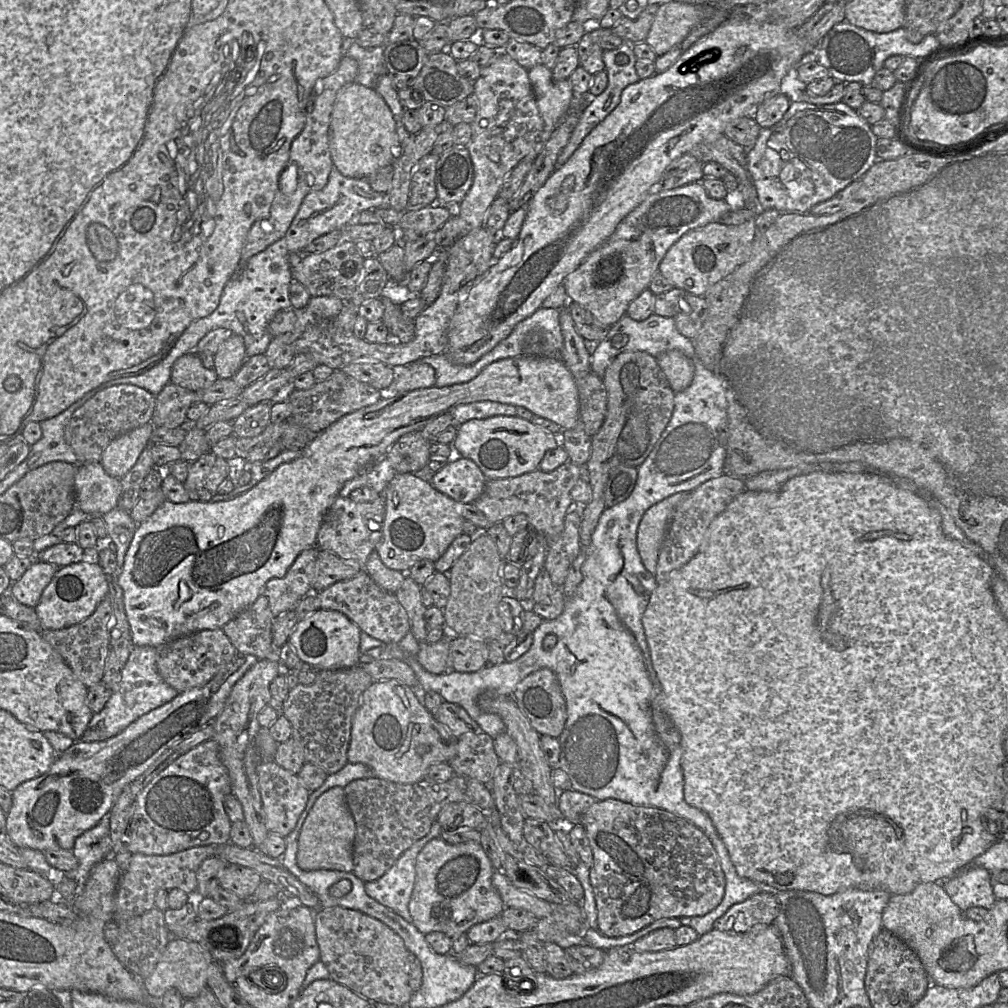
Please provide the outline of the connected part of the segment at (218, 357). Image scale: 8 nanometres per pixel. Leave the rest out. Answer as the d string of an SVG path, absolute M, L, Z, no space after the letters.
M232 335L214 354L214 367L219 378L232 378L246 360L244 340L241 336Z

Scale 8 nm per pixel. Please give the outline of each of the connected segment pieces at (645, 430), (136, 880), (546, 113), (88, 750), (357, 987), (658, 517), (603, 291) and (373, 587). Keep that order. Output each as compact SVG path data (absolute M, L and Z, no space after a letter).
M627 351L619 354L607 367L603 376L607 390L606 416L599 431L592 437L591 455L585 468L592 488L592 497L581 514L580 543L589 547L592 533L605 507L604 490L612 469L618 466L639 467L652 451L666 428L674 409L674 395L665 374L655 357L643 351Z
M218 845L196 846L169 855L132 854L126 871L121 872L115 896L114 920L125 922L155 907L158 890L180 889L187 894L197 891L197 871L204 860L217 855Z
M544 64L528 70L545 133L551 133L567 115L574 92L569 79L556 80Z
M237 653L204 686L191 688L169 702L142 715L123 731L104 741L74 742L57 755L49 770L21 783L12 793L12 807L6 813L4 832L17 847L41 850L74 847L75 840L95 827L137 777L165 751L211 724L221 712L235 683L259 660Z
M344 907L318 909L315 914L316 940L320 961L326 966L329 978L349 988L371 1003L407 1006L413 991L409 986L408 954L403 939L381 921L360 911Z
M678 492L657 502L643 514L637 530L637 548L644 567L655 574L660 547L676 507L689 492Z
M693 182L671 190L655 189L651 191L635 209L620 221L612 235L564 278L562 284L569 301L577 302L590 311L602 326L611 327L626 314L629 304L642 291L648 289L666 252L680 237L691 230L721 221L729 211L731 211L731 207L728 202L725 199L711 198L700 182Z
M364 569L351 579L339 581L318 592L317 596L320 601L320 609L342 612L362 632L382 641L384 644L397 645L410 632L407 612L396 595L377 585Z

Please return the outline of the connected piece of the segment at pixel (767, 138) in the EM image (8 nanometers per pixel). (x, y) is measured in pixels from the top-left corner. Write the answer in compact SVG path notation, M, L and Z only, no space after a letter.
M842 101L821 105L791 102L782 119L770 128L761 128L756 143L747 149L748 171L757 191L759 212L775 209L783 213L809 213L812 207L860 179L878 160L877 137L871 126L858 110Z

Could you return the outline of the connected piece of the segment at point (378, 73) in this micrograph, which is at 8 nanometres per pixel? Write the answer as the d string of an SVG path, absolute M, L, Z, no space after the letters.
M357 42L351 45L347 55L358 63L356 83L376 89L379 78L386 73L383 50L383 46L363 48Z

